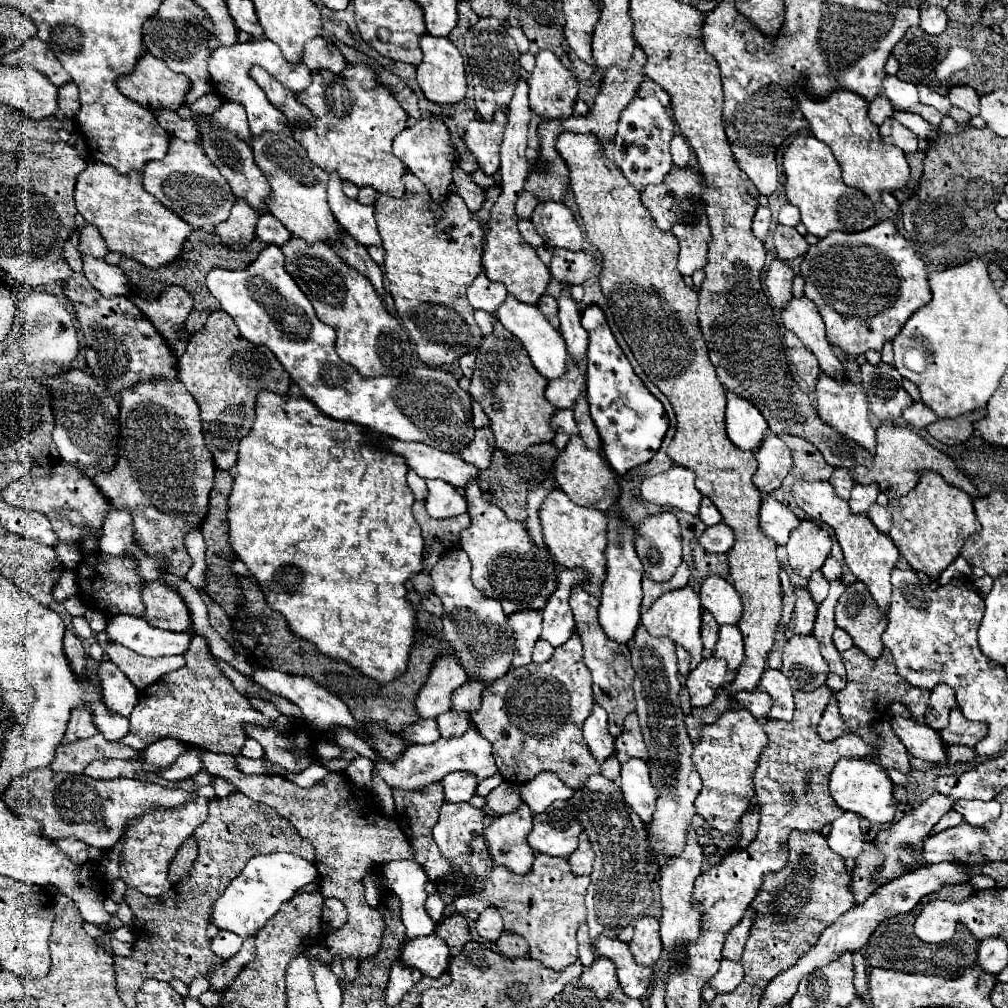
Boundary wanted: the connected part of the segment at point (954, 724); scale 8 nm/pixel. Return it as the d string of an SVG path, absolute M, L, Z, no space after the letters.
M953 708L949 726L943 728L939 734L941 734L941 740L945 740L945 744L975 746L985 736L985 724L965 720L963 712L959 708Z

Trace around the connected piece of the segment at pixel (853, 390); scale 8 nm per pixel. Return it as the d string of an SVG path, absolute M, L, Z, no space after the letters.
M821 372L819 380L815 384L815 398L817 398L817 412L825 424L833 426L843 436L855 440L859 446L863 446L871 454L875 452L875 428L869 422L867 398L861 388L857 388L849 378L839 382L839 380L833 380L831 376L827 376L825 372Z

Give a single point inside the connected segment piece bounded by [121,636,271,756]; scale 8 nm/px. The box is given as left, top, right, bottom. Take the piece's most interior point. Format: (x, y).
(197, 705)

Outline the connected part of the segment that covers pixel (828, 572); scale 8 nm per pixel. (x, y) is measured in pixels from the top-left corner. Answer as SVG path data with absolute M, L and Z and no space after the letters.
M829 556L827 560L825 560L825 564L823 564L823 574L825 574L825 578L829 580L829 582L833 582L833 580L837 580L837 578L841 578L843 576L843 568L841 568L841 564L833 558L833 556Z

